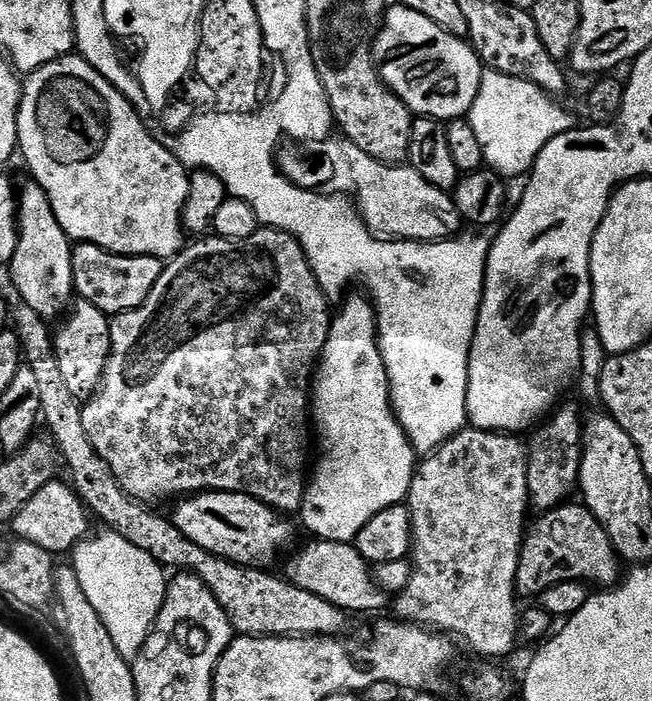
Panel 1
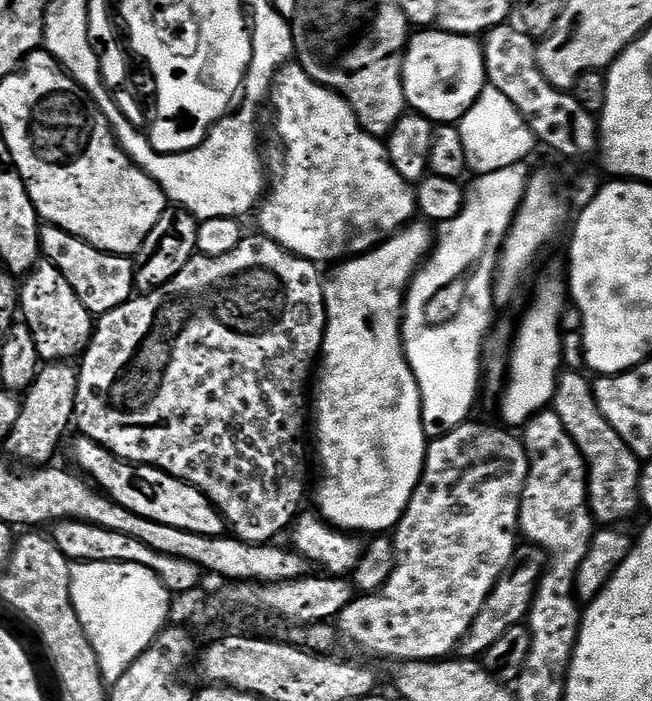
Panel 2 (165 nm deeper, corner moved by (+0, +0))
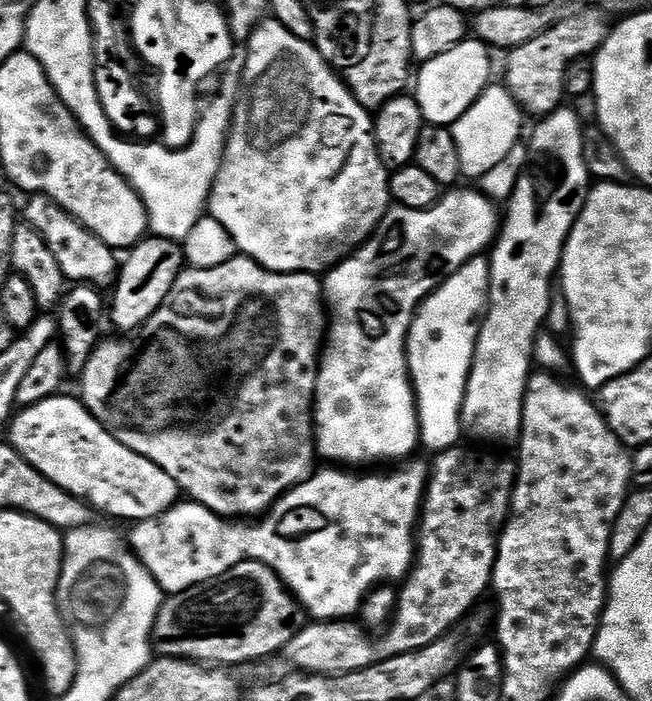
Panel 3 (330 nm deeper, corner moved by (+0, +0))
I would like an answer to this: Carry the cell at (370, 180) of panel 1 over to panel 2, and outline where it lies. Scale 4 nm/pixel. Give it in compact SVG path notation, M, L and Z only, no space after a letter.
M289 62L276 73L275 81L272 85L270 93L270 108L272 104L272 112L276 115L276 136L284 143L284 161L280 164L280 169L276 172L276 177L271 177L270 191L263 197L262 203L259 205L260 212L260 228L259 231L268 239L278 242L285 248L287 252L293 252L295 256L301 256L307 260L315 262L317 265L324 266L327 260L343 261L345 258L359 256L366 252L371 252L377 244L384 243L390 236L395 236L401 228L413 223L414 217L417 215L416 193L413 185L402 178L402 174L398 174L398 170L394 170L394 166L388 160L388 150L383 139L371 136L358 122L358 118L354 114L354 110L344 101L344 97L338 92L327 88L325 84L318 83L306 72L303 65L299 62Z

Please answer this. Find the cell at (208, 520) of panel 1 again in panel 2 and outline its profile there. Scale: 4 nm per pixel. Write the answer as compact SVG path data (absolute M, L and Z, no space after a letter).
M80 434L77 437L72 444L72 456L77 464L75 467L85 477L90 478L91 483L104 495L126 506L126 510L147 520L162 522L162 526L174 526L178 530L190 530L194 534L203 536L225 535L224 517L209 502L207 496L194 485L174 478L161 468L151 468L149 464L132 464L128 460L120 460L114 453L108 452L88 436Z

